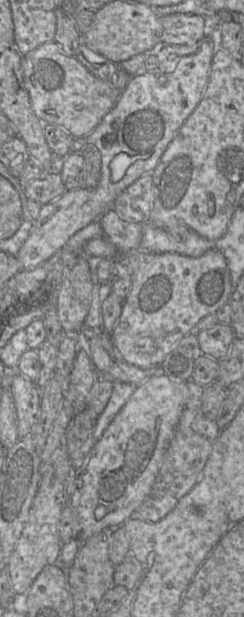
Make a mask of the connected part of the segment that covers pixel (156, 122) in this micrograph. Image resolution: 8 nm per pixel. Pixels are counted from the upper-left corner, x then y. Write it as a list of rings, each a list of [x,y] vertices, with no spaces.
[[[205,37],[196,53],[180,59],[171,73],[146,72],[134,75],[113,109],[86,137],[101,154],[101,176],[93,189],[67,190],[56,200],[42,205],[30,234],[19,250],[20,270],[31,270],[63,249],[76,232],[112,209],[115,199],[144,174],[151,174],[163,152],[200,102],[207,85],[215,50]]]

